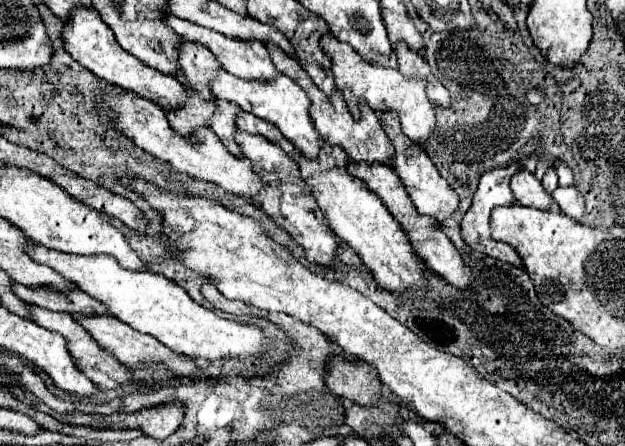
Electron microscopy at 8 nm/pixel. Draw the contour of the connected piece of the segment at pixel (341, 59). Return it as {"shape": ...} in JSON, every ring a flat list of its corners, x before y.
{"shape":[[325,34,325,38,321,38,321,50,325,50,325,54,329,54,329,60,333,62,335,86,345,94,345,102,351,110,357,110,359,98,363,98,373,110,391,108,399,114,401,128,413,142,421,144,427,140,427,136,435,128,435,110,427,98,427,92,425,92,427,82,423,78,405,78,395,68,371,66,349,44,339,42,331,34]]}

